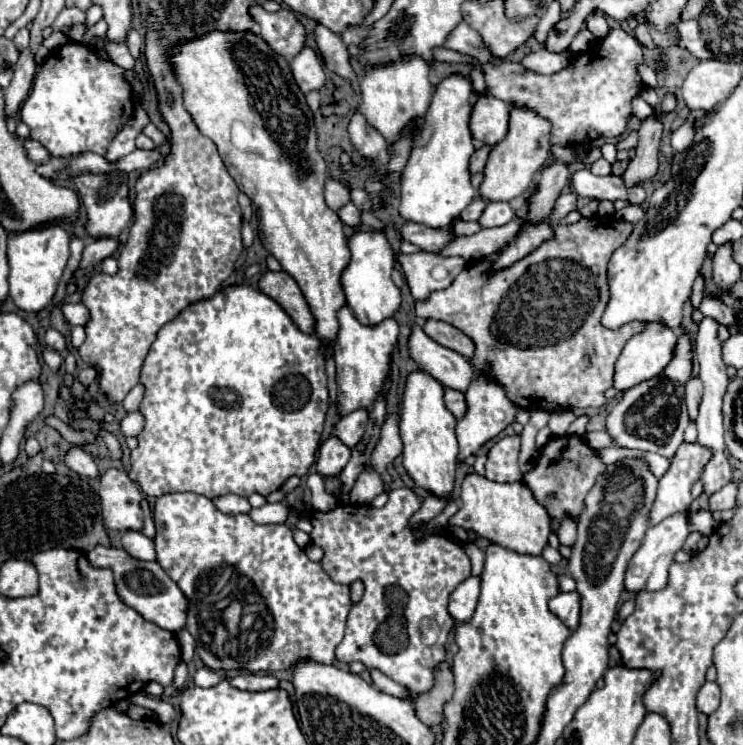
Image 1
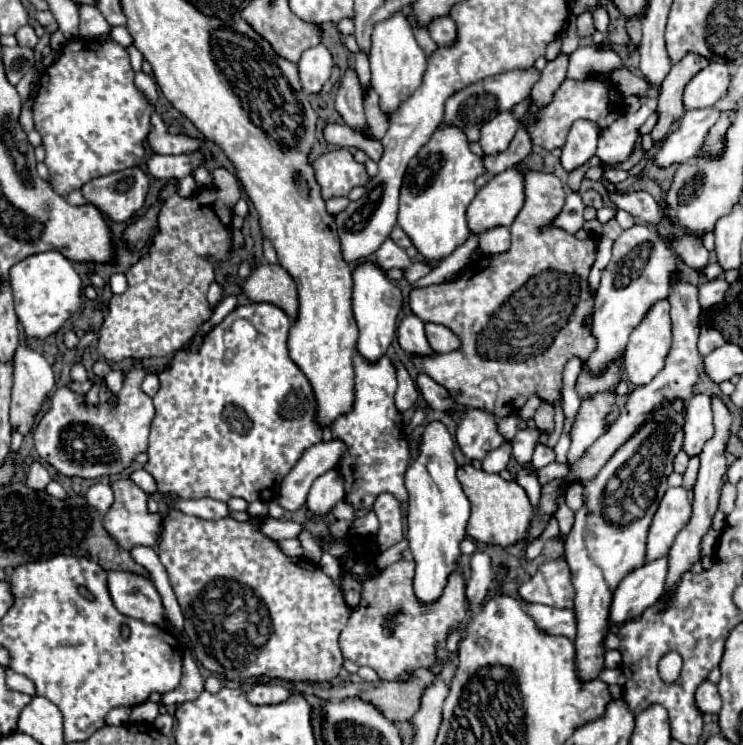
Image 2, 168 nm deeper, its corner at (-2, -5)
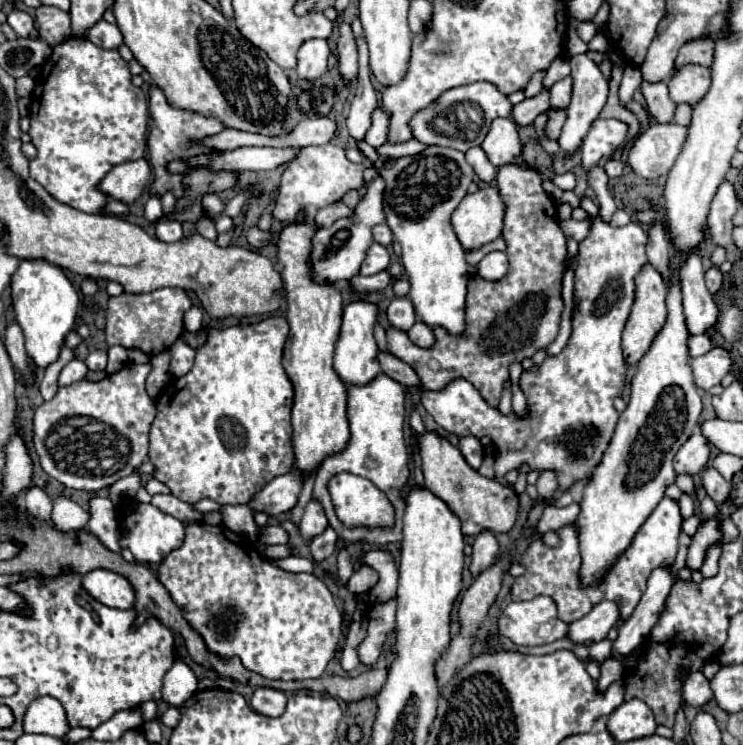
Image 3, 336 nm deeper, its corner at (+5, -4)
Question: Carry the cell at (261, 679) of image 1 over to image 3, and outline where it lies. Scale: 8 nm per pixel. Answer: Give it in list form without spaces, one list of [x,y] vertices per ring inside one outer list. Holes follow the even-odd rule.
[[[260,687],[252,697],[252,709],[266,717],[280,717],[286,709],[286,695],[278,689]]]

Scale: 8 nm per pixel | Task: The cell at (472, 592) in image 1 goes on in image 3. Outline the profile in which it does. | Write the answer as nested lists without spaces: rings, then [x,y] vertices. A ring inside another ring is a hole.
[[[482,531],[476,535],[476,541],[474,541],[474,553],[472,553],[472,565],[470,565],[470,571],[474,577],[478,577],[484,569],[488,569],[496,555],[498,555],[498,541],[496,541],[496,535],[492,531]]]

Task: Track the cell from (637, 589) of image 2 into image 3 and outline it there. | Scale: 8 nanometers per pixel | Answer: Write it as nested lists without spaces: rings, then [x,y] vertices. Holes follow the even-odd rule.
[[[602,601],[594,605],[594,609],[580,617],[578,621],[572,621],[568,625],[568,639],[578,645],[592,645],[602,641],[608,631],[620,621],[618,607],[612,601]]]

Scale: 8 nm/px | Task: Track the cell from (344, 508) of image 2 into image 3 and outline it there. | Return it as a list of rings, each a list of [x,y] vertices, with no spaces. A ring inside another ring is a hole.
[[[326,529],[326,533],[322,533],[322,537],[316,537],[310,545],[310,551],[312,551],[312,557],[316,563],[328,559],[330,555],[336,553],[336,545],[338,545],[338,537],[334,533],[334,529]]]

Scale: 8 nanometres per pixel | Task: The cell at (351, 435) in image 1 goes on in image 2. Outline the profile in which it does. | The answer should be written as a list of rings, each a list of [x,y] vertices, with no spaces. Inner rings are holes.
[[[339,438],[311,446],[301,456],[301,462],[297,462],[297,466],[289,472],[289,478],[285,478],[285,482],[281,484],[281,494],[277,496],[277,502],[289,512],[299,510],[307,500],[313,480],[325,470],[335,468],[345,456],[345,452],[347,446]]]

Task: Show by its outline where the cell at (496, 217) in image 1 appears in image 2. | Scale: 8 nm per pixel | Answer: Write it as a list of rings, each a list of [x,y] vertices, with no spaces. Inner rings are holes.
[[[493,226],[479,236],[479,248],[485,254],[499,254],[509,248],[509,228],[507,226]]]

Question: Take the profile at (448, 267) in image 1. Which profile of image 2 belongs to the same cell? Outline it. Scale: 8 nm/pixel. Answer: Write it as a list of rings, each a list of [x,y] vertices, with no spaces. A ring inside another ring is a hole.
[[[387,238],[379,250],[375,252],[377,256],[377,264],[383,268],[383,270],[391,270],[391,268],[401,268],[401,270],[407,270],[411,266],[411,260],[407,256],[407,252],[403,248],[399,248],[391,238]]]

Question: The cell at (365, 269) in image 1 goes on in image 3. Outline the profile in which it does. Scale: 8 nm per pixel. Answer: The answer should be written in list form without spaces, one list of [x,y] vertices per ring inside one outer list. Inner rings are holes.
[[[366,301],[350,303],[344,309],[344,321],[342,321],[340,337],[336,341],[334,351],[334,371],[338,373],[344,385],[368,385],[380,373],[380,365],[376,359],[378,345],[372,333],[372,327],[376,323],[376,311],[378,311],[376,305]]]

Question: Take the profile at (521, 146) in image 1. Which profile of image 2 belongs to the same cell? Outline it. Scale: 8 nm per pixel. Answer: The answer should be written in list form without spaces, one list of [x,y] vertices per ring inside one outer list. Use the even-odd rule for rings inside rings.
[[[521,164],[507,168],[493,176],[469,204],[467,222],[477,234],[489,230],[489,226],[511,226],[525,202],[525,172]]]

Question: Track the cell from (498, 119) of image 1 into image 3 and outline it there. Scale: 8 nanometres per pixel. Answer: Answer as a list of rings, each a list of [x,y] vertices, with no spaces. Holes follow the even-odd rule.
[[[510,119],[494,121],[490,133],[482,143],[482,149],[488,153],[490,161],[496,167],[512,163],[518,155],[522,155],[522,141],[516,123]]]

